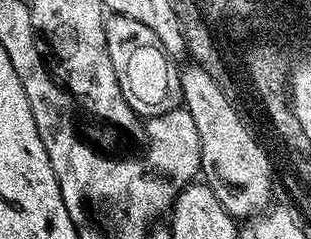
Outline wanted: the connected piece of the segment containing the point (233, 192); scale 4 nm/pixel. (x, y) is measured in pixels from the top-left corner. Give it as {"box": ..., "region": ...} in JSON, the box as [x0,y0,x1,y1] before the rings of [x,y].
{"box":[181,67,273,219],"region":[[[193,67],[189,74],[182,76],[181,91],[184,108],[189,110],[198,127],[202,143],[200,172],[204,180],[234,219],[256,218],[260,209],[270,208],[269,196],[273,193],[273,169],[264,147],[253,138],[252,131],[237,114],[230,95],[224,94],[200,68]]]}

